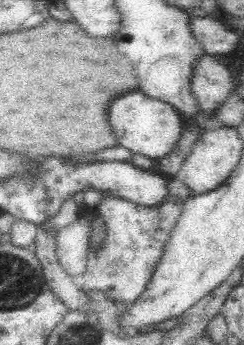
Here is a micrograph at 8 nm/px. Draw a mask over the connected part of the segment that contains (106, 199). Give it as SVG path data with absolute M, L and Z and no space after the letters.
M104 192L97 209L104 220L106 237L98 247L89 249L87 253L81 287L83 293L97 289L112 300L118 299L128 306L134 303L142 295L158 261L162 259L184 204L185 200L180 197L166 196L159 206L144 206Z

